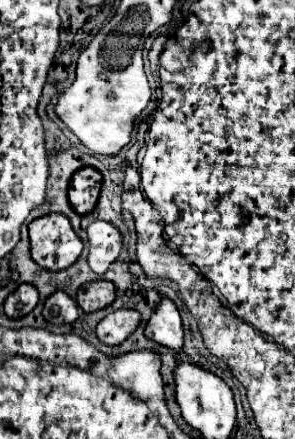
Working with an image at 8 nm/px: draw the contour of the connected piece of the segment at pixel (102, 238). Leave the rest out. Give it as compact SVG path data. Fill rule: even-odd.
M96 220L88 226L90 254L88 264L96 274L104 274L122 250L122 232L104 220Z

